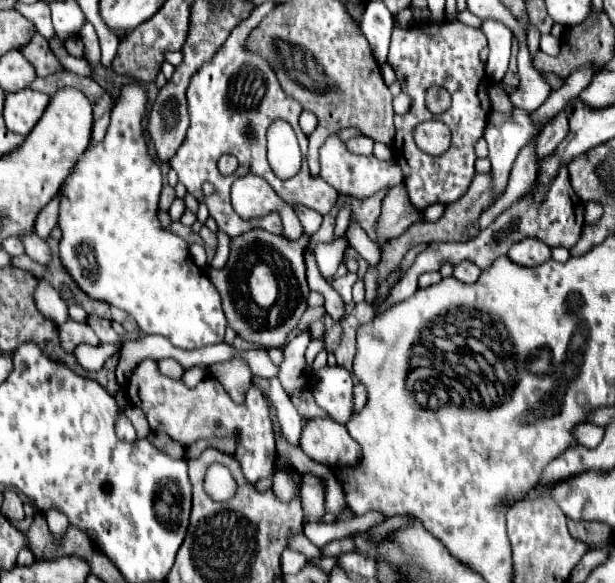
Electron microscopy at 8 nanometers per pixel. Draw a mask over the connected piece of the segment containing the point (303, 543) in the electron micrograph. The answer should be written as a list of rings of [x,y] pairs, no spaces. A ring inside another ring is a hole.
[[[303,532],[289,539],[289,548],[303,553],[308,559],[322,557],[320,549],[313,545]]]

